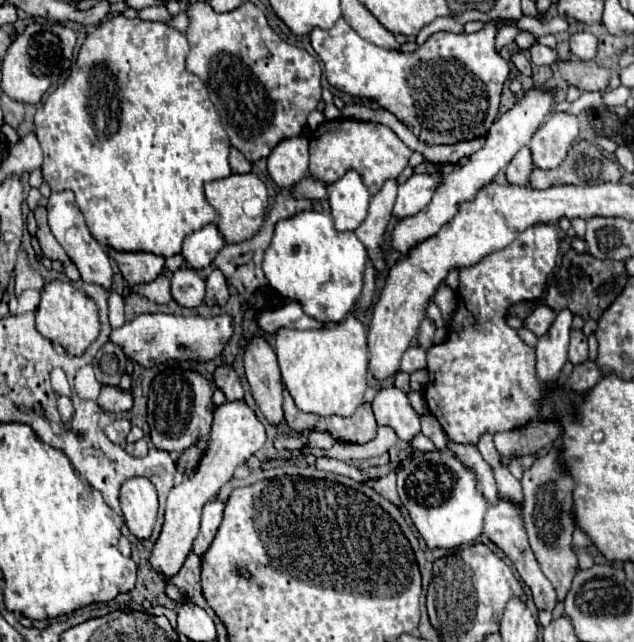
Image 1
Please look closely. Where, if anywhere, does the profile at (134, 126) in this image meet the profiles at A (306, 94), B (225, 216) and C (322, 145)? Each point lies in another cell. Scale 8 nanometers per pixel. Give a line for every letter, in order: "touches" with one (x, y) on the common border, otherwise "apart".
A: touches (207, 91)
B: touches (208, 200)
C: apart

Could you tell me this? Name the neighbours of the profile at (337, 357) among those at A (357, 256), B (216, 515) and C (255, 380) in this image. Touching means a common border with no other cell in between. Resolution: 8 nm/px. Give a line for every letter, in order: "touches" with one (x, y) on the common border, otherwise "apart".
A: touches (339, 320)
B: apart
C: touches (279, 368)

